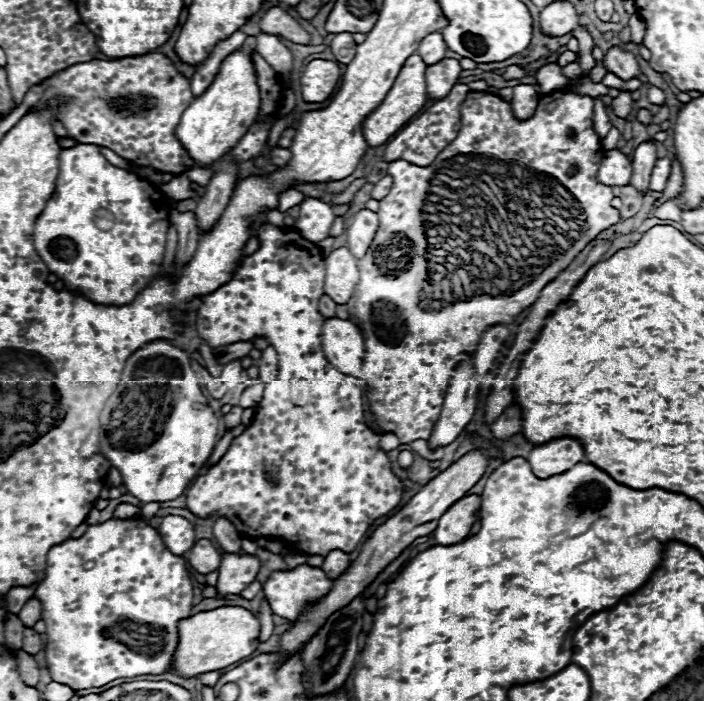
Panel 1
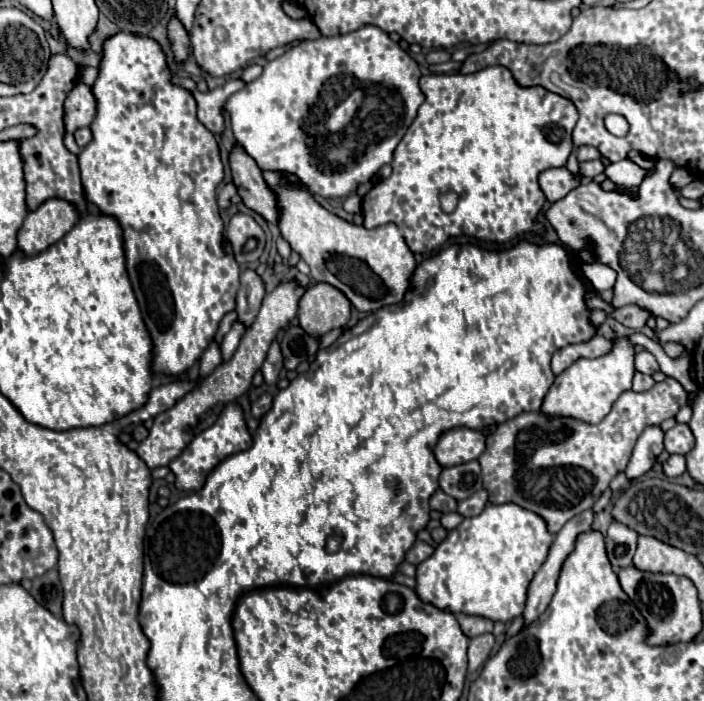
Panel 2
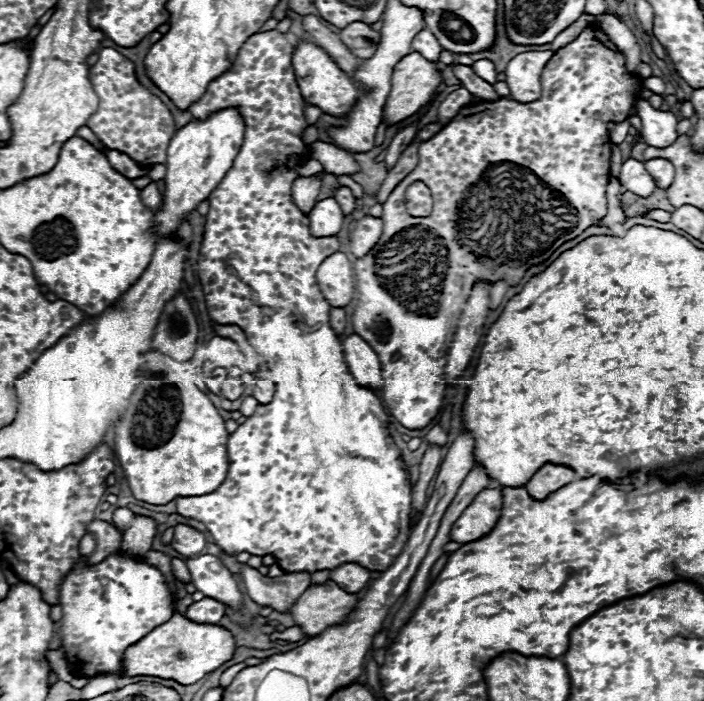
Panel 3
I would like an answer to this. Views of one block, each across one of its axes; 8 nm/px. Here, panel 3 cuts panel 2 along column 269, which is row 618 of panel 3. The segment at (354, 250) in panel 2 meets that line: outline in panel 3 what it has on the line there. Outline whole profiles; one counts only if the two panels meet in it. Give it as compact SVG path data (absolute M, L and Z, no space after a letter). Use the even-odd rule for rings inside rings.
M174 614L166 624L154 628L146 634L138 644L126 648L122 658L122 676L116 678L132 678L132 676L158 676L164 680L176 680L178 684L194 684L204 674L216 670L234 654L234 638L228 630L216 624L196 624L188 618Z

